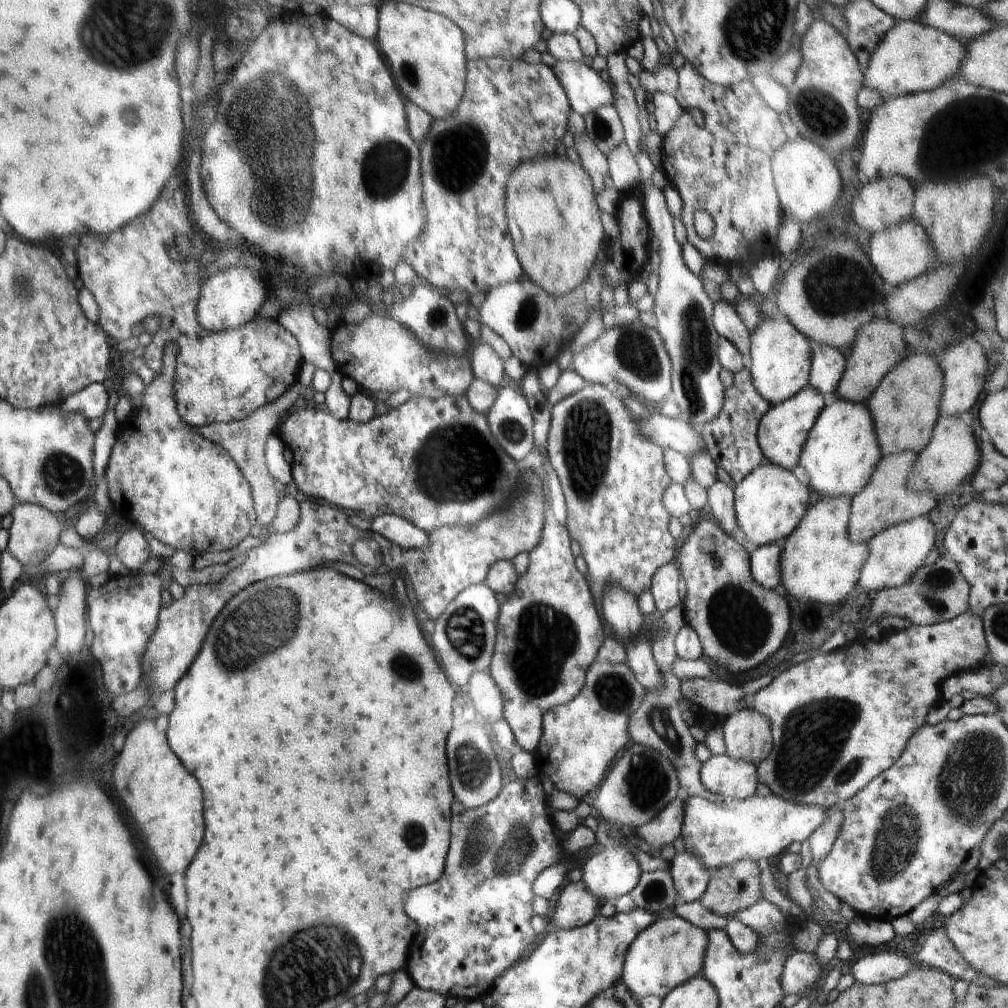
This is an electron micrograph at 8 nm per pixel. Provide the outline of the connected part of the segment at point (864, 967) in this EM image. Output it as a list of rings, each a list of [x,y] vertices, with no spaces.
[[[893,950],[885,952],[872,952],[860,958],[851,967],[852,976],[856,983],[865,985],[879,985],[894,979],[902,978],[917,961],[910,961],[900,952]]]

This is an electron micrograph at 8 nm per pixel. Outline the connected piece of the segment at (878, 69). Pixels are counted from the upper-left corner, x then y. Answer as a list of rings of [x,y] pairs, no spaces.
[[[895,20],[894,26],[886,31],[874,52],[870,55],[864,73],[865,84],[877,90],[884,98],[901,97],[938,88],[946,76],[954,76],[960,60],[962,46],[949,34],[918,20]]]

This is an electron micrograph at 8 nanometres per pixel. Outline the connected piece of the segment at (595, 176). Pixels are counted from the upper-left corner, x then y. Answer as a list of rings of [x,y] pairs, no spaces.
[[[584,132],[575,138],[574,148],[579,154],[582,168],[590,175],[592,186],[599,194],[604,188],[604,176],[609,173],[607,156]]]

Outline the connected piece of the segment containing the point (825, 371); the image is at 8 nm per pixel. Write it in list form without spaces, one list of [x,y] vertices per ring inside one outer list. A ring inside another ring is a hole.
[[[809,341],[811,348],[811,367],[809,370],[809,385],[822,394],[832,394],[836,384],[842,378],[844,356],[833,346]]]

